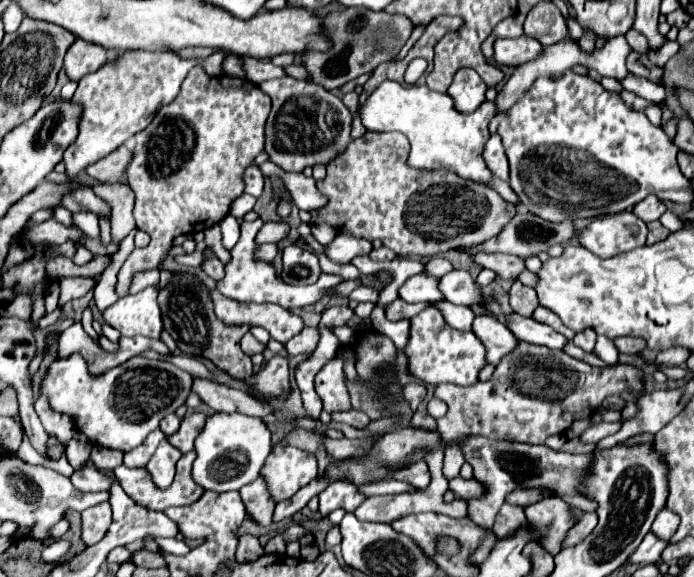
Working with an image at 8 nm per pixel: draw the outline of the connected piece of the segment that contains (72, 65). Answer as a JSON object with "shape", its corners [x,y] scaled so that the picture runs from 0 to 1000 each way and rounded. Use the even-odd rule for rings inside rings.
{"shape":[[[112,66],[92,97],[92,121],[101,139],[112,142],[118,132],[138,125],[138,118],[144,118],[153,104],[156,104],[153,83]]]}

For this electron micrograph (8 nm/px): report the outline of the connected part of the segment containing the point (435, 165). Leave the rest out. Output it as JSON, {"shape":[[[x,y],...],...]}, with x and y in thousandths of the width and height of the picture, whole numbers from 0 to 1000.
{"shape":[[[556,139],[539,159],[536,170],[527,173],[524,184],[516,187],[522,215],[530,225],[542,229],[579,229],[591,243],[591,270],[588,288],[605,295],[631,295],[643,291],[657,298],[669,312],[683,312],[697,322],[709,322],[712,302],[700,288],[695,274],[697,250],[706,239],[703,215],[718,198],[715,177],[700,173],[686,194],[663,194],[654,184],[654,170],[648,163],[634,163],[620,156],[617,149],[579,149],[576,142]]]}

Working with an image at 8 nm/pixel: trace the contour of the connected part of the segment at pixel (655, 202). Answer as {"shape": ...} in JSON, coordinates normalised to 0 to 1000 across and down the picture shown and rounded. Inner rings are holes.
{"shape":[[[931,340],[922,354],[914,357],[914,367],[928,385],[939,385],[939,381],[948,381],[960,367],[960,357],[948,340]]]}

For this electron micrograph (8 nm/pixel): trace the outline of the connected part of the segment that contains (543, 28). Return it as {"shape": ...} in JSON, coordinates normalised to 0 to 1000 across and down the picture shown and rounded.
{"shape":[[[775,3],[758,28],[755,59],[772,66],[781,80],[790,80],[810,69],[818,59],[818,49],[798,3]]]}

